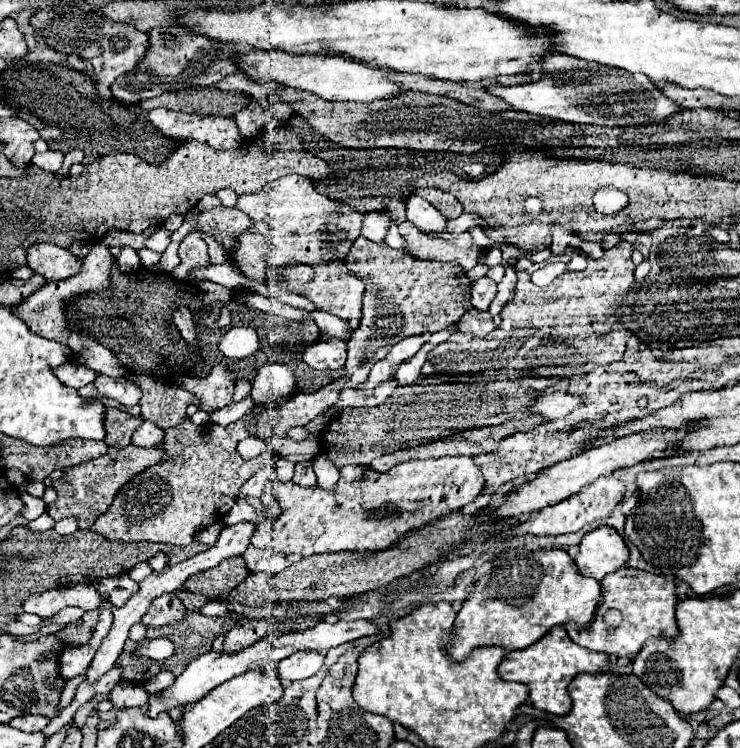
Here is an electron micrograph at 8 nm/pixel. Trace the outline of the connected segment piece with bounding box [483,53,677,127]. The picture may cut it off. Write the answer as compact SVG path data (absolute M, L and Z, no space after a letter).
M547 53L543 57L541 73L543 77L531 83L509 87L501 83L487 83L483 89L493 97L505 101L513 111L535 113L549 119L579 125L639 125L647 121L663 121L665 117L671 117L677 111L677 105L667 99L659 89L645 91L641 87L641 75L631 75L621 69L601 67L591 61Z

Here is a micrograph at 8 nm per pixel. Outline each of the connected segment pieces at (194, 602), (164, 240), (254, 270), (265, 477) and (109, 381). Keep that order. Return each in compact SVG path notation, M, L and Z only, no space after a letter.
M179 589L177 595L179 595L179 599L183 601L183 605L185 605L189 611L199 611L207 601L211 601L211 597L205 597L205 595L201 595L201 593L183 591L183 589Z
M173 217L173 225L169 225L167 229L165 227L159 227L151 237L147 237L147 247L153 249L153 251L159 251L163 253L167 249L167 245L171 243L171 233L183 223L183 217Z
M245 233L239 239L235 253L231 255L231 265L237 265L245 277L267 281L267 249L269 239L261 233Z
M267 467L261 469L259 473L255 473L255 475L243 485L239 497L241 497L241 499L247 499L247 497L261 497L261 495L263 495L263 489L265 489L265 483L267 483L269 479L273 479L273 471L267 469Z
M97 375L95 387L103 397L117 401L123 407L133 407L141 399L141 389L131 383L125 377L107 377L107 375Z

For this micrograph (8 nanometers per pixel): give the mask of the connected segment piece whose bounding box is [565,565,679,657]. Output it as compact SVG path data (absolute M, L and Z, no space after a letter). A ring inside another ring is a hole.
M625 565L601 579L601 603L595 619L585 627L577 627L575 621L569 621L565 629L571 641L585 649L599 651L605 655L617 655L617 657L635 657L635 653L639 653L639 649L649 637L677 635L679 629L675 623L675 605L677 605L675 581L663 575L647 573L647 571ZM609 609L617 609L623 615L623 621L617 627L607 627L603 621L603 615Z

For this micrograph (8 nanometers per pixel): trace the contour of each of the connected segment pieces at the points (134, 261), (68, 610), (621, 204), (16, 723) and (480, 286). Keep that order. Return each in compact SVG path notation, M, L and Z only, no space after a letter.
M123 247L123 251L121 251L119 257L117 257L117 263L119 263L119 269L121 269L123 273L131 273L131 271L135 271L135 269L139 267L139 257L137 257L135 249Z
M65 607L53 618L52 623L66 625L75 622L84 615L85 611L79 607Z
M615 187L597 189L597 193L593 195L592 200L597 213L603 213L603 215L615 215L629 205L629 197Z
M19 715L10 721L9 725L24 732L37 732L42 731L49 722L47 717L41 715Z
M481 277L479 281L473 283L473 295L471 295L471 305L479 311L487 311L491 301L497 295L497 283L489 277Z

